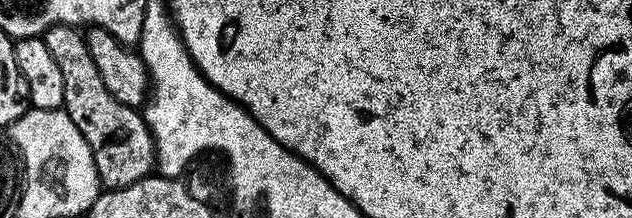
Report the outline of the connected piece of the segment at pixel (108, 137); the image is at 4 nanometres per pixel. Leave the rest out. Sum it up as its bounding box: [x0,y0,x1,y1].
[44,24,156,190]

